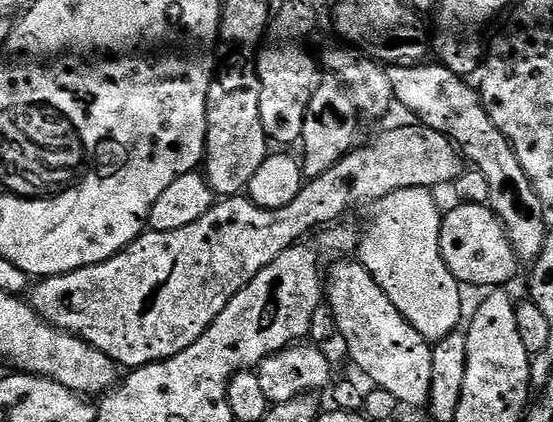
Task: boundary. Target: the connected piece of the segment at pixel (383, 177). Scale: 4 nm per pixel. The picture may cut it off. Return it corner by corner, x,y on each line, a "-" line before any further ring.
413,126
382,131
364,147
355,146
353,151
332,165
328,173
303,182
300,193
296,193
296,198
289,205
284,205
284,209
264,209
248,197
219,198
208,213
200,217
200,221
192,221
192,225
184,225
184,229
147,230
108,261
63,275
39,278
28,292
28,302
44,322
100,349
100,353
107,355
119,368
133,369
176,357
176,353
188,349
188,345
204,334
212,321
220,317
224,305
228,305
228,301
232,301
232,297
236,297
236,293
240,293
240,289
244,289
260,269
272,265
272,261
276,261
276,257
288,248
301,244
309,231
329,228
353,207
364,203
372,205
400,189
439,189
445,183
446,186
453,185
468,167
461,150
444,133
436,133
436,129
431,127

